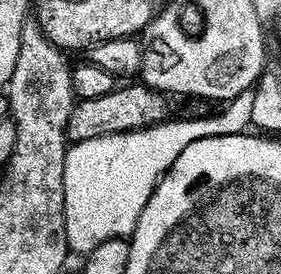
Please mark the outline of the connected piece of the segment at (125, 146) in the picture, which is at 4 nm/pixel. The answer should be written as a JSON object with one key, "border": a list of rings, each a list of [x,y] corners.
{"border":[[[255,88],[234,95],[214,117],[196,117],[193,121],[169,119],[150,129],[69,144],[64,160],[64,214],[69,250],[87,255],[98,243],[106,243],[106,239],[131,238],[150,195],[174,159],[198,139],[245,132],[252,125],[254,95]]]}

